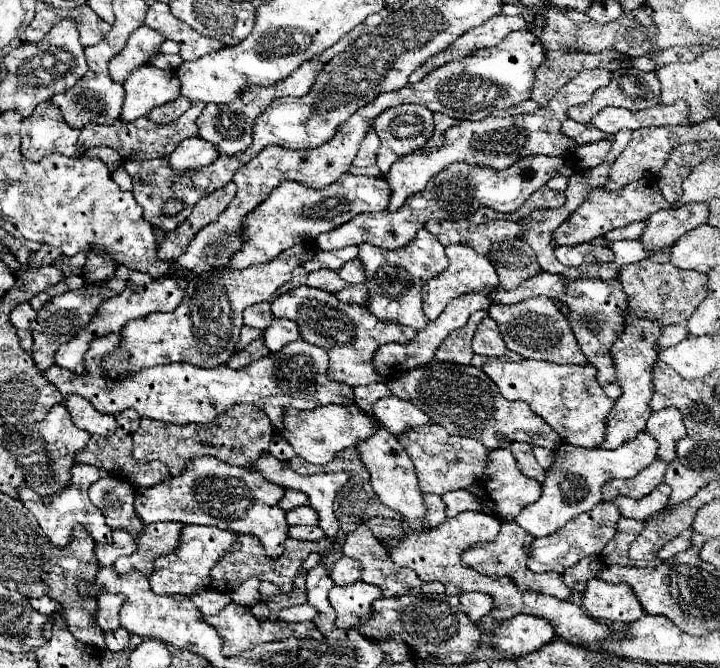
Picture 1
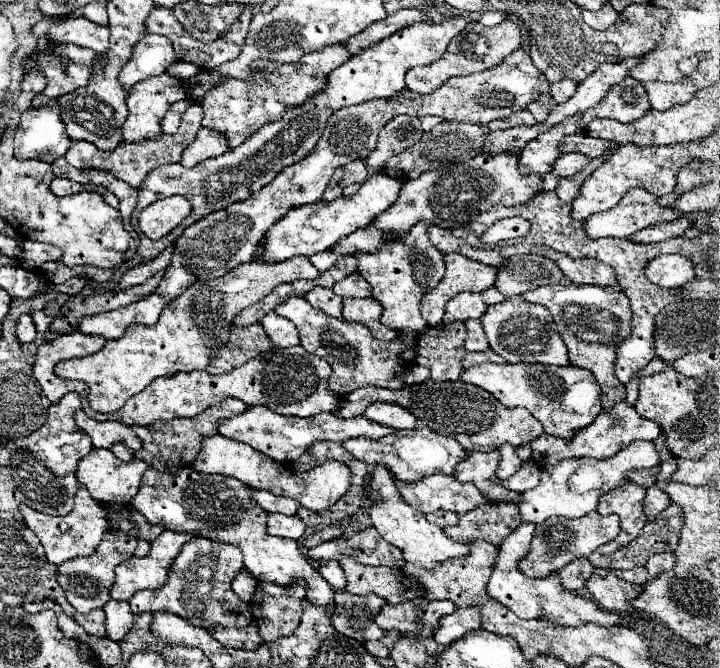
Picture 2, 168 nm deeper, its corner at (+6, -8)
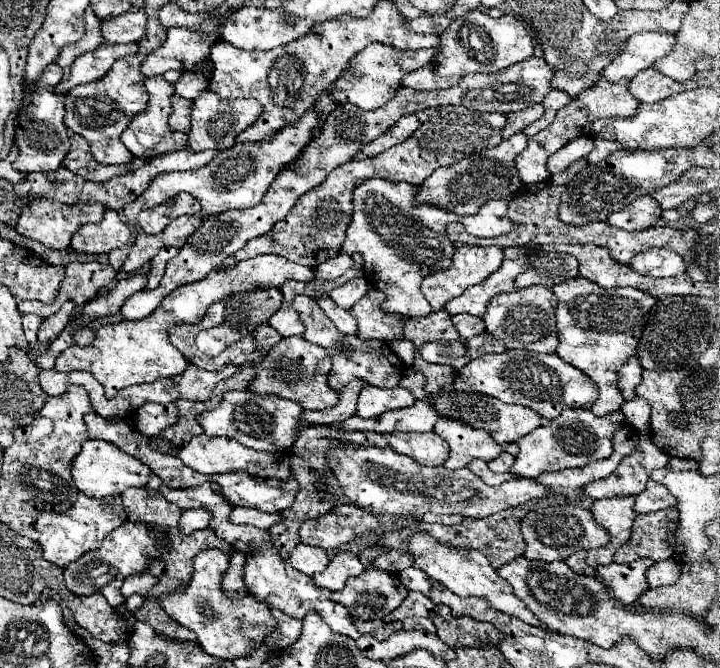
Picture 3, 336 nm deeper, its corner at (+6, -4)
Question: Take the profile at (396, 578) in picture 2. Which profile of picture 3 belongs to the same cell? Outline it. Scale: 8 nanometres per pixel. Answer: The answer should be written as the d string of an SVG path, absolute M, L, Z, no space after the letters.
M340 551L336 553L336 557L328 563L326 571L318 573L318 575L312 575L312 581L318 585L318 587L324 587L324 589L330 589L330 591L340 591L346 583L348 577L352 575L360 575L366 567L360 563L360 559L354 555L354 553L348 553L348 551Z

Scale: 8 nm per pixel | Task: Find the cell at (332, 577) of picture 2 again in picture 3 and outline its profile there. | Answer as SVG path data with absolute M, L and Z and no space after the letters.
M298 543L292 551L292 555L288 557L288 561L296 571L300 571L304 575L314 575L314 573L320 573L326 569L326 565L330 563L330 557L320 547L308 547L308 545Z

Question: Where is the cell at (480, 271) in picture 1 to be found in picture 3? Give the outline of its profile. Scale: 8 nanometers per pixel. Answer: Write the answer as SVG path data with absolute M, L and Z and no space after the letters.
M474 245L458 247L454 251L452 265L446 271L432 273L422 281L422 293L428 299L428 303L432 305L432 311L444 309L444 303L448 299L454 299L454 297L462 295L468 287L482 283L490 273L494 273L500 267L502 259L504 259L504 249L502 247L474 247Z

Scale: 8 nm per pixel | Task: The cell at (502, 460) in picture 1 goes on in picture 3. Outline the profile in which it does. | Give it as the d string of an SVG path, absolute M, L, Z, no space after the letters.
M440 417L434 425L434 433L442 437L450 445L450 455L444 463L446 469L466 467L472 459L492 461L496 459L504 447L494 443L492 435L482 429L474 429L460 419Z

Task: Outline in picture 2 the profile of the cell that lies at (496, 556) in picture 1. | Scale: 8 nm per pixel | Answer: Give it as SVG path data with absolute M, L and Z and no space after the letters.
M522 523L512 535L508 535L500 545L500 555L496 559L496 565L492 569L490 581L486 585L486 591L490 597L504 603L510 611L514 611L520 619L532 619L532 617L546 617L560 625L582 625L582 623L598 623L604 627L612 627L618 623L628 623L630 617L622 617L610 611L598 609L598 605L592 599L580 597L576 593L564 591L560 587L558 575L548 575L544 579L530 579L518 571L518 559L524 557L530 549L530 541L534 537L534 525Z

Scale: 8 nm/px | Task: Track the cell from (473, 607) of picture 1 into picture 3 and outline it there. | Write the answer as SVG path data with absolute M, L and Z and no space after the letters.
M434 617L432 623L436 625L438 637L448 647L498 647L502 635L494 631L494 625L480 623L470 617L460 617L452 621L444 621L442 617Z

